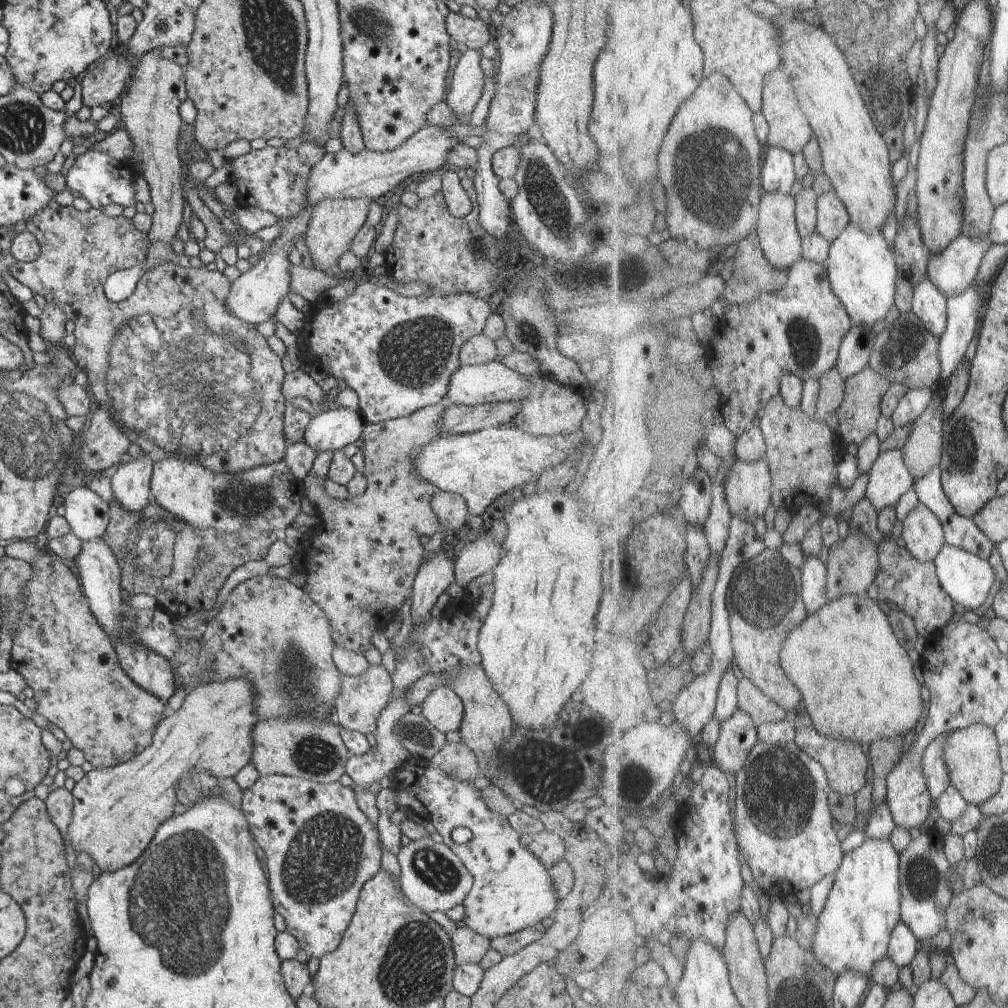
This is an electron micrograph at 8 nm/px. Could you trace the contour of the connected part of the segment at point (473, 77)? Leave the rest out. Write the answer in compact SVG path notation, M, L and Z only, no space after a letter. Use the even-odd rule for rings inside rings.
M468 49L455 65L452 84L445 103L449 112L460 119L472 114L484 88L484 72L480 67L479 51Z

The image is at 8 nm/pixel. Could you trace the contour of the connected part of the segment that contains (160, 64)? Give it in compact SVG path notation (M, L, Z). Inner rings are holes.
M158 51L144 54L134 63L135 73L132 77L132 86L128 94L124 96L121 107L118 108L121 126L125 127L134 141L134 156L129 162L136 166L136 170L142 174L144 181L148 183L152 204L155 213L153 214L152 229L147 233L149 244L162 242L171 246L177 237L177 232L183 220L183 180L184 171L180 156L177 150L177 139L182 130L183 121L181 120L179 109L180 104L187 100L186 74L184 68L178 66L170 60L166 60Z

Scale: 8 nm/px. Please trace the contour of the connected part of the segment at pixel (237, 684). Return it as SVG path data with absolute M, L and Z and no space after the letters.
M230 678L230 680L226 680L225 682L210 680L210 682L189 689L182 706L180 706L176 712L172 711L167 713L163 720L160 720L160 723L156 726L152 743L144 751L141 751L140 754L134 756L127 762L106 769L93 769L91 772L88 772L82 780L76 783L74 790L71 792L73 795L73 816L70 826L68 826L65 844L73 847L76 854L81 852L87 853L102 872L112 872L112 870L116 871L136 862L136 860L144 853L144 850L147 850L149 847L154 834L156 834L156 830L158 830L158 826L161 826L166 820L173 817L176 802L179 801L176 798L176 789L179 787L178 784L180 778L189 772L206 772L206 774L210 774L210 776L214 776L218 780L223 780L230 777L236 777L236 774L238 774L242 768L251 764L252 754L254 754L252 732L254 732L254 726L256 726L256 723L259 722L258 718L256 718L258 714L256 713L256 710L254 710L254 694L256 694L256 690L248 678Z

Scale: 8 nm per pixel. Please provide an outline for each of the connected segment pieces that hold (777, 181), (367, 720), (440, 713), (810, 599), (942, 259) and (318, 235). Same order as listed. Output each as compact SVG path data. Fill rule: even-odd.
M771 147L764 168L764 186L768 192L790 194L798 182L797 155L792 150Z
M369 664L368 670L360 676L343 675L340 682L340 694L335 701L336 723L343 729L364 735L368 732L375 735L376 720L392 696L392 682L391 675L382 664L380 666Z
M450 688L432 690L421 706L424 718L444 735L460 729L464 717L463 703Z
M819 556L807 560L803 569L803 598L811 614L818 614L831 602L829 577L827 562L821 560Z
M963 235L944 254L934 254L930 277L949 299L961 296L975 285L981 274L982 262L994 244L991 235Z
M327 197L316 202L312 208L306 233L306 246L316 268L324 272L336 273L340 256L349 252L350 242L356 238L360 228L366 223L372 198Z

